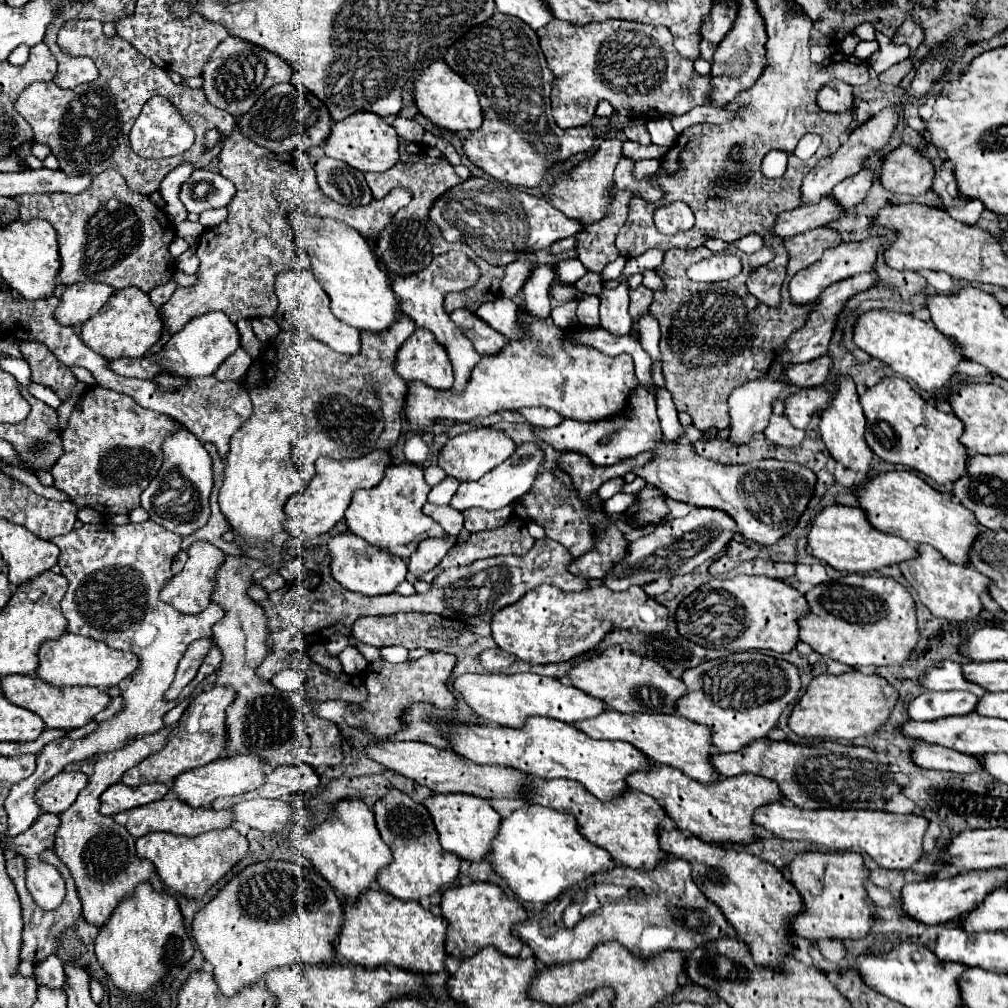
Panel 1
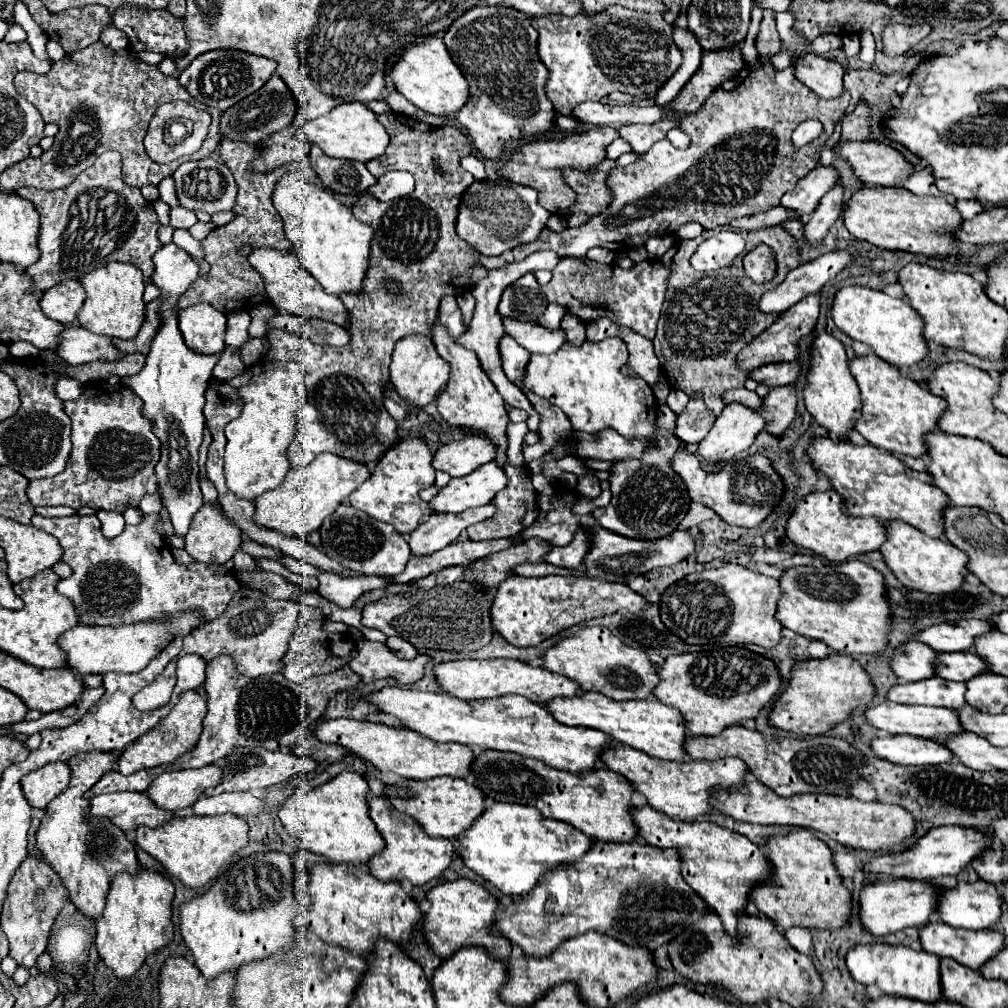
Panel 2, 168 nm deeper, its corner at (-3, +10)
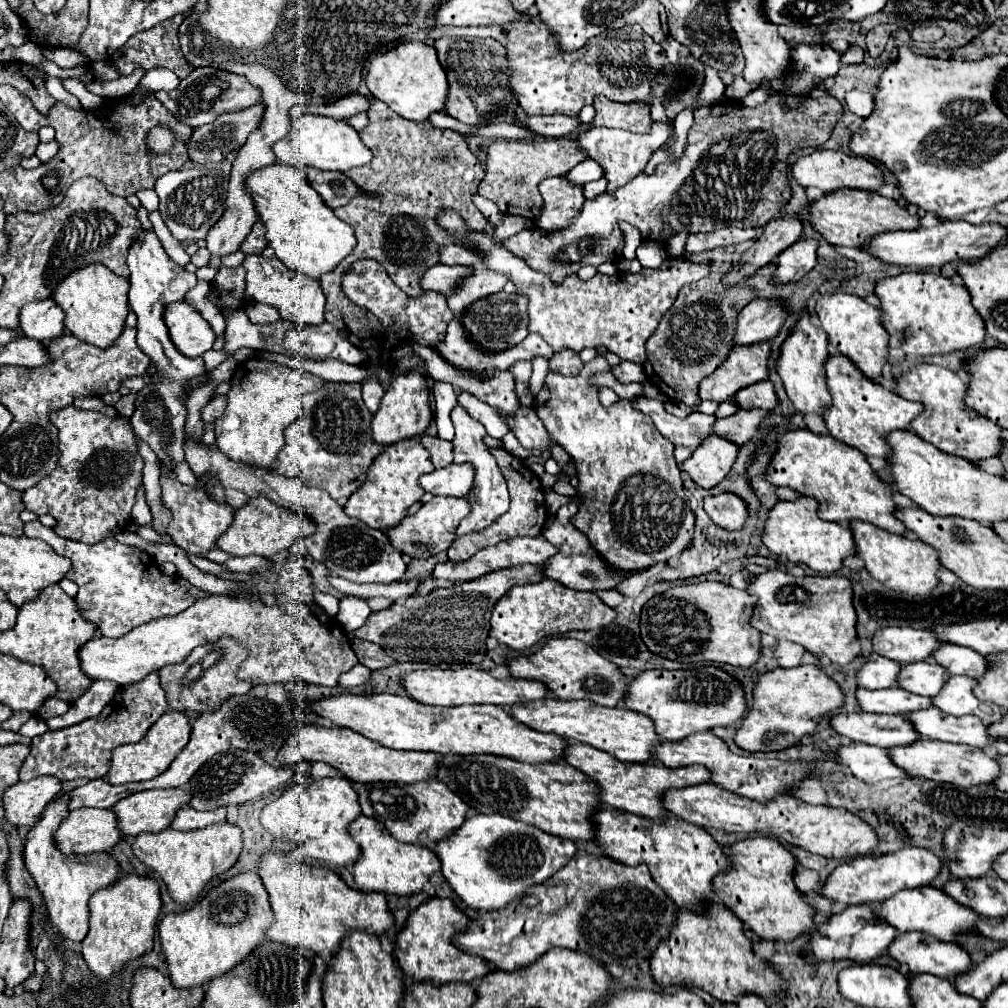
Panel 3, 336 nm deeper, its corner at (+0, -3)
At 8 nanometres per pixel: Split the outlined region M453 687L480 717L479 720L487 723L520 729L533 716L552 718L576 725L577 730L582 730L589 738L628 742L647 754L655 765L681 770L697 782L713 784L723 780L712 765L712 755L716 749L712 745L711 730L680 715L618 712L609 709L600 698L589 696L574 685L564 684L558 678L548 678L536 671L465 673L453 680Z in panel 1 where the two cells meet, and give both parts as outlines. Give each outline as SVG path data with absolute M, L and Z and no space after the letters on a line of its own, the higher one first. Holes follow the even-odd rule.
M487 672L487 674L465 673L453 680L453 687L467 705L487 723L520 729L533 716L560 720L576 725L581 720L600 716L608 709L600 698L589 696L574 685L564 684L558 678L543 676L540 672L507 673Z
M607 709L600 716L576 723L577 730L596 740L624 741L647 754L655 765L665 765L681 770L697 782L713 784L723 777L712 765L712 755L716 752L712 745L712 732L707 726L697 724L675 714L628 714Z

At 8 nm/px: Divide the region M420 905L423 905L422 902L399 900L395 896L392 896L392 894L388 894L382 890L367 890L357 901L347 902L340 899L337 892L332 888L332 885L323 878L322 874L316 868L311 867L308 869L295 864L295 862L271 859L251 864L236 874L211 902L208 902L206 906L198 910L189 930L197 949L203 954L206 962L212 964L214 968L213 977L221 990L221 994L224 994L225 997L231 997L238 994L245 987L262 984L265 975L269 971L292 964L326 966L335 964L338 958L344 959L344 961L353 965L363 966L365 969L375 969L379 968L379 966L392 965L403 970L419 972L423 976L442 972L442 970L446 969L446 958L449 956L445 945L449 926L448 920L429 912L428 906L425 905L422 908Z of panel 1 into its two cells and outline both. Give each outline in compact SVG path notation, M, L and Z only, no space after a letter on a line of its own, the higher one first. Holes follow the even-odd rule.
M264 860L255 864L251 864L241 870L240 873L236 874L228 882L228 885L224 886L218 895L208 902L206 906L200 908L198 910L196 917L194 918L190 930L191 938L201 952L203 954L206 962L210 962L212 964L213 977L216 980L218 987L221 990L221 994L224 994L225 997L231 997L235 994L238 994L240 990L244 989L248 986L259 985L264 981L265 975L269 973L269 971L277 970L283 966L292 965L292 964L305 964L305 965L329 965L335 964L338 961L338 956L334 949L334 942L336 937L339 936L341 932L341 926L344 925L344 904L343 899L340 899L337 892L332 888L332 885L327 882L316 870L316 868L311 867L310 869L299 866L295 864L295 862L289 862L285 860Z
M367 890L355 902L343 901L344 925L333 944L338 958L344 959L353 965L363 966L365 969L375 969L379 966L392 965L403 970L413 970L421 975L437 974L446 969L446 958L448 958L445 945L448 931L448 920L442 916L435 916L429 912L428 906L419 901L399 900L392 894L382 890Z

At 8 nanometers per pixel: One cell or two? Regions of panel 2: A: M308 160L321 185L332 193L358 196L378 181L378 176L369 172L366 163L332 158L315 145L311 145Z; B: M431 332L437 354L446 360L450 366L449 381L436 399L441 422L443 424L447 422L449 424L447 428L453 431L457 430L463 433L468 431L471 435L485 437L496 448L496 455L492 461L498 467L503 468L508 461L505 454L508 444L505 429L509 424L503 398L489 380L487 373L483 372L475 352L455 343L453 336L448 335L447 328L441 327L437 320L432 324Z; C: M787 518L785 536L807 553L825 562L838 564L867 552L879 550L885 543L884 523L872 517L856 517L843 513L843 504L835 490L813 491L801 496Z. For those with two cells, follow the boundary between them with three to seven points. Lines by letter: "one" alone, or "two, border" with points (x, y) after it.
A: one
B: one
C: one

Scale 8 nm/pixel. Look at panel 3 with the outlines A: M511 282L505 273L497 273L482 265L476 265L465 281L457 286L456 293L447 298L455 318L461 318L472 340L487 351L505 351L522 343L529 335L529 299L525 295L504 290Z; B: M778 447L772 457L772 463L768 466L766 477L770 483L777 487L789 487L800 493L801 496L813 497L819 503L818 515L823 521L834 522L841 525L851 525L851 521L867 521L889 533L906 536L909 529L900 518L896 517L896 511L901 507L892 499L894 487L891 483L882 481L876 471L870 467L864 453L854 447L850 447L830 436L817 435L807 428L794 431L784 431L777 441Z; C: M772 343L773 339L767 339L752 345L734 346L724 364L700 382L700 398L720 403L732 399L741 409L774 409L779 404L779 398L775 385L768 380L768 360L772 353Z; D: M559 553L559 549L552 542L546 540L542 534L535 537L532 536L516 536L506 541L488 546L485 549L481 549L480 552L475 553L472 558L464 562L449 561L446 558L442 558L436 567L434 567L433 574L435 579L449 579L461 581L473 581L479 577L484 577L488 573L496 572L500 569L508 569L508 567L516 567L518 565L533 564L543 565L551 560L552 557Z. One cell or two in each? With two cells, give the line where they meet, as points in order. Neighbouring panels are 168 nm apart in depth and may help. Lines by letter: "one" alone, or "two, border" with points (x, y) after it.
A: two, border (503, 290), (477, 300), (461, 318)
B: one
C: two, border (767, 380), (764, 379), (747, 384), (732, 398)
D: one

